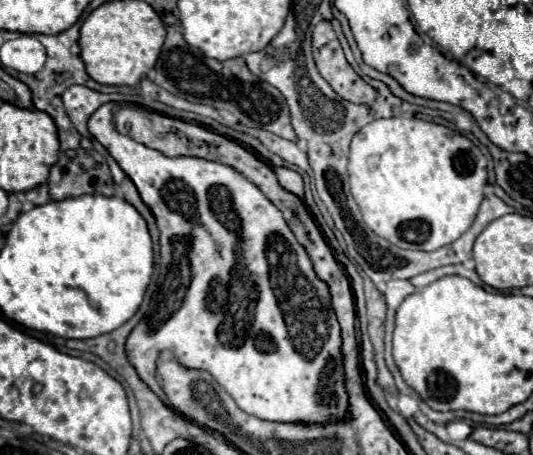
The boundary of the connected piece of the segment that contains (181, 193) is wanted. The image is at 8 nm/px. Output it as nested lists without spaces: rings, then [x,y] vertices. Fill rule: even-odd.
[[[105,103],[89,117],[89,133],[111,153],[111,157],[119,163],[119,167],[131,177],[131,181],[135,183],[135,187],[141,193],[141,199],[153,211],[157,225],[159,225],[159,231],[161,231],[159,287],[157,287],[157,293],[153,295],[151,309],[147,313],[147,317],[135,325],[135,329],[129,333],[127,343],[125,343],[127,359],[131,361],[131,365],[135,367],[139,377],[147,383],[147,387],[153,393],[161,395],[159,383],[155,379],[155,361],[157,361],[157,355],[167,349],[175,355],[175,359],[183,367],[203,369],[203,371],[211,373],[213,379],[235,399],[235,403],[245,413],[251,413],[259,419],[275,421],[275,423],[301,423],[301,425],[327,425],[333,419],[349,421],[349,397],[347,397],[347,389],[345,389],[343,353],[341,353],[343,339],[341,339],[339,321],[335,317],[335,311],[331,309],[331,293],[327,289],[327,283],[319,281],[319,277],[311,265],[311,259],[307,257],[307,251],[303,249],[303,245],[299,245],[299,241],[291,233],[283,213],[279,213],[279,209],[265,197],[265,193],[257,185],[247,181],[247,177],[243,177],[239,171],[231,169],[229,165],[199,159],[199,157],[167,157],[155,149],[149,149],[149,147],[133,141],[127,135],[121,135],[113,125],[113,107],[115,107],[115,103]]]

